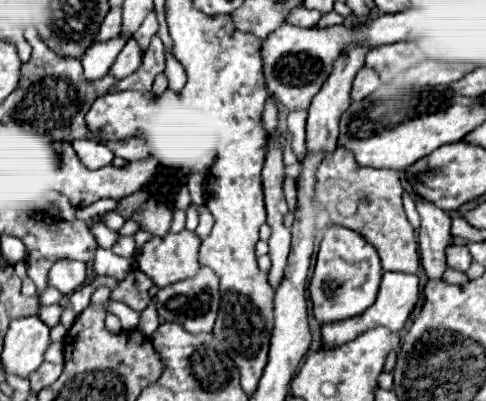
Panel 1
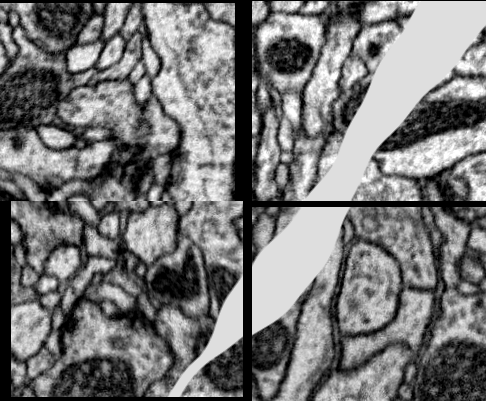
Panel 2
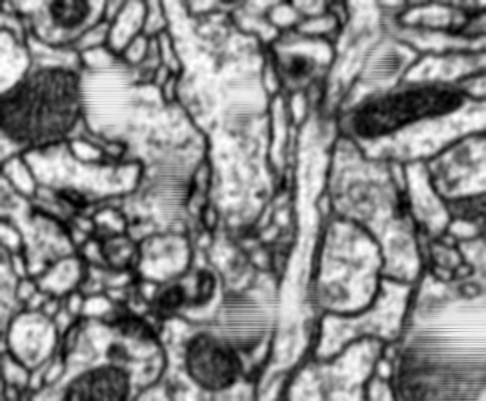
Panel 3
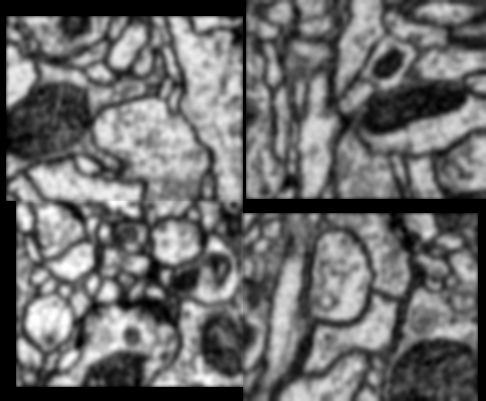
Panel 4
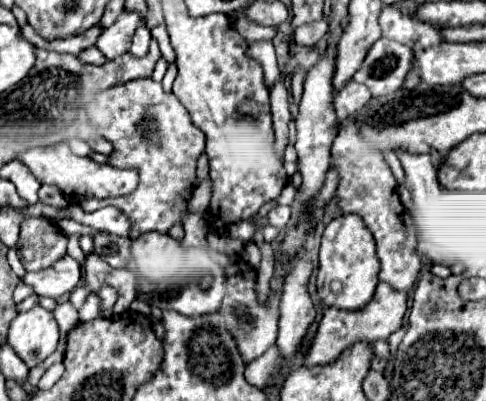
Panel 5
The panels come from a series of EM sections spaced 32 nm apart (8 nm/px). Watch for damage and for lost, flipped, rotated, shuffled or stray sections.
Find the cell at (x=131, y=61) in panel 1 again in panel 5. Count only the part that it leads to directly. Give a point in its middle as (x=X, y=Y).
(x=142, y=40)

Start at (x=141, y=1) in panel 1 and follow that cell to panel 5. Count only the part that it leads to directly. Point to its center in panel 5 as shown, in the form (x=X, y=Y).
(x=116, y=39)

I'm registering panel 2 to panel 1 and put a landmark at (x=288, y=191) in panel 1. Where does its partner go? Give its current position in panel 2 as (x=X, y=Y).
(x=280, y=178)

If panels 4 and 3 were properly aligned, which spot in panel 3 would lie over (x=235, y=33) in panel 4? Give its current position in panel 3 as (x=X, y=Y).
(x=230, y=17)

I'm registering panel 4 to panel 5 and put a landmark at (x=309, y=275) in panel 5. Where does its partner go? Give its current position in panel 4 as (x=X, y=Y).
(x=300, y=287)

